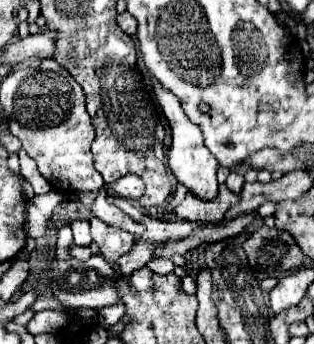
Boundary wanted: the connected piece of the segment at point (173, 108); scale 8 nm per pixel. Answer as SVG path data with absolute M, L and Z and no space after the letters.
M153 84L155 88L155 96L157 96L157 102L161 104L163 108L163 114L165 118L169 120L169 126L171 126L171 134L173 134L173 142L169 146L169 156L167 156L167 166L171 168L171 172L175 174L177 182L183 184L193 196L201 198L201 200L213 200L217 196L217 160L211 156L211 152L207 152L205 144L203 144L203 134L199 132L199 128L195 128L195 124L191 124L183 112L183 108L179 106L179 100L167 92L165 88L159 88L159 84Z

